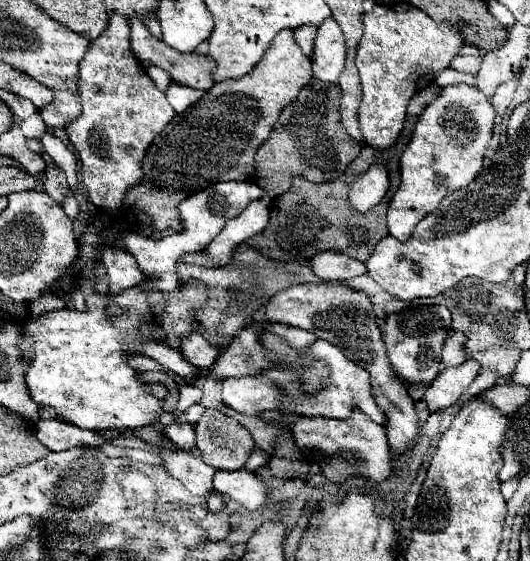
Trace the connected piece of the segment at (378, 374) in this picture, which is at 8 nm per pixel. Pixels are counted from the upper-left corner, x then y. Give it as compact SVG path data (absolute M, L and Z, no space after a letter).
M293 285L287 289L277 291L269 303L263 307L263 315L269 321L295 325L301 329L307 329L315 333L319 339L325 339L333 343L335 347L341 347L345 355L353 363L361 363L365 371L369 371L373 379L373 393L379 401L379 407L387 415L387 437L389 447L395 453L407 453L419 437L419 417L415 413L415 405L405 389L403 383L397 383L393 379L393 369L389 367L389 359L385 359L385 347L381 343L379 325L375 319L375 313L371 309L371 299L365 293L351 291L343 285Z

